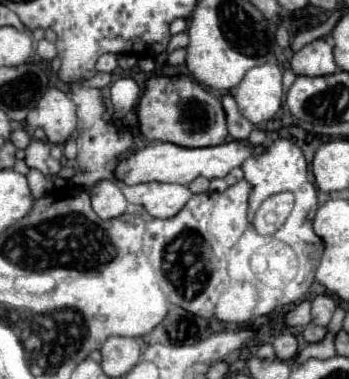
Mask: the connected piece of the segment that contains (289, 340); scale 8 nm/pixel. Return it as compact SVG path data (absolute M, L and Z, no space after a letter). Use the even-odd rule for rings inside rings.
M283 333L283 335L279 335L279 337L273 341L273 347L275 347L275 355L277 355L281 361L291 361L291 359L297 355L299 343L297 343L297 339L295 339L291 333Z

